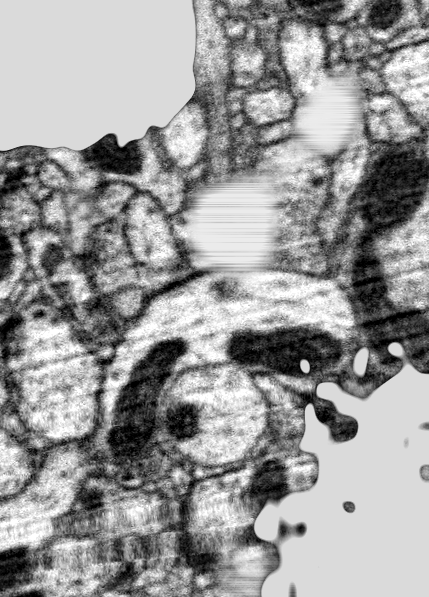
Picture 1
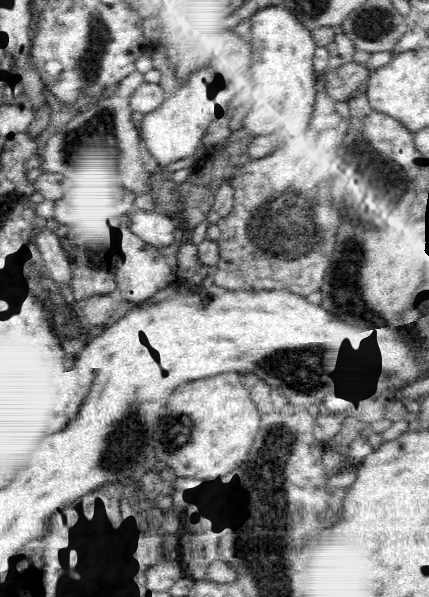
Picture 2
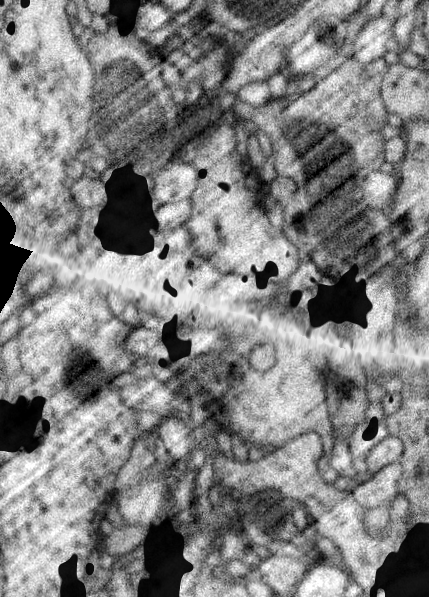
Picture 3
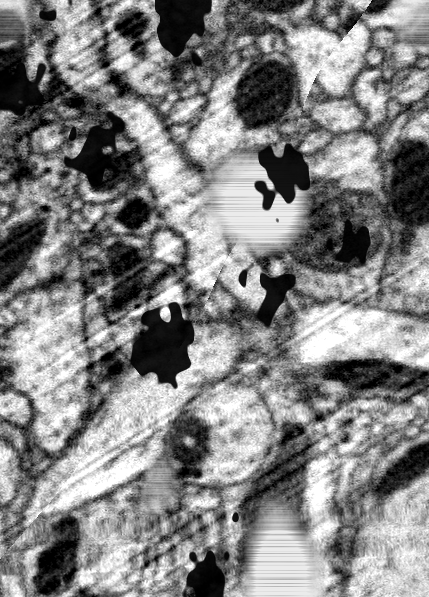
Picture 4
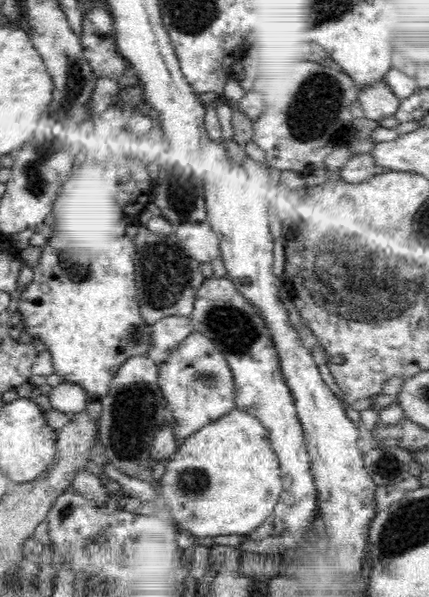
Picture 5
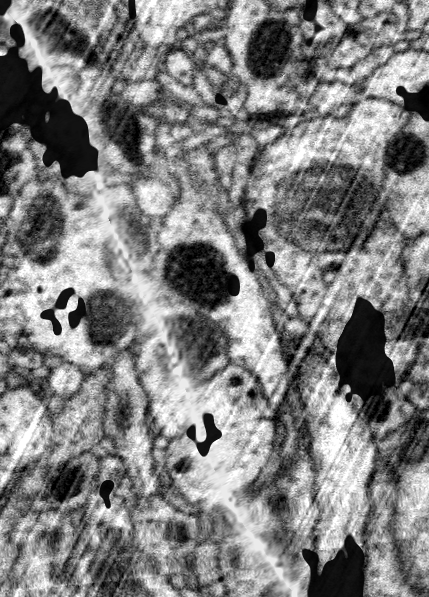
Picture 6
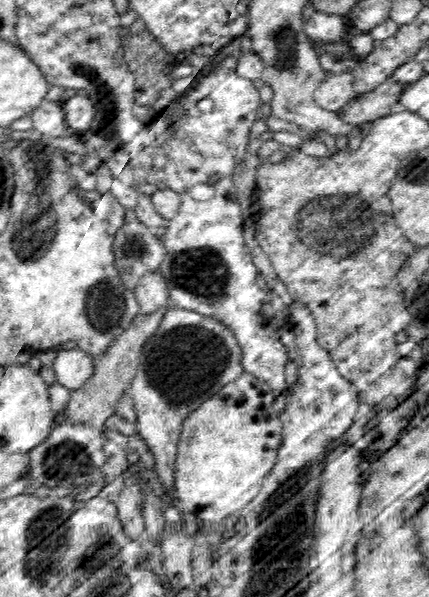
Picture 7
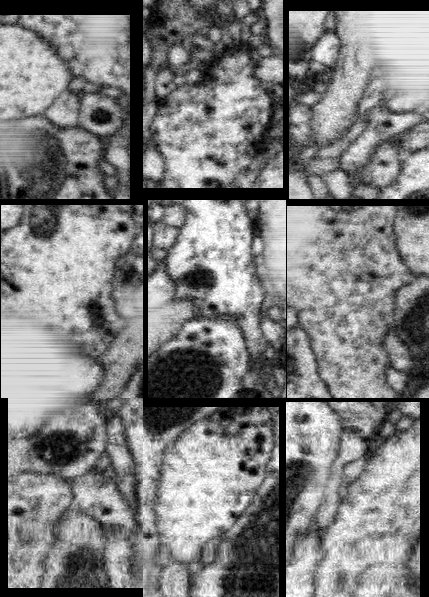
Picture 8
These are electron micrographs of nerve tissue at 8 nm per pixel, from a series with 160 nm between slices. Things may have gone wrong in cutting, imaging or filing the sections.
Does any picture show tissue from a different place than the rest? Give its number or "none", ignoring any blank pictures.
3

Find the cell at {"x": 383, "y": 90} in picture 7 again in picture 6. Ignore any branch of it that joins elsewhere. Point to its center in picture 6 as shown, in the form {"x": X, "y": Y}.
{"x": 330, "y": 95}

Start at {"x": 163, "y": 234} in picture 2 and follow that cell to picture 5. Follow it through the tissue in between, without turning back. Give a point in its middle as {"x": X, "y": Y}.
{"x": 198, "y": 240}

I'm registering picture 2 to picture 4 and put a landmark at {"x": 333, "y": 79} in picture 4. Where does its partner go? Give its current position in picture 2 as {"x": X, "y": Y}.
{"x": 278, "y": 71}

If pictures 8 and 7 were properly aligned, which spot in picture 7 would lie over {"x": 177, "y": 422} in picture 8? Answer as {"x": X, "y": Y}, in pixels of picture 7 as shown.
{"x": 197, "y": 399}

